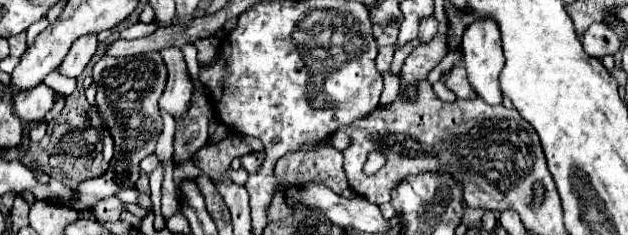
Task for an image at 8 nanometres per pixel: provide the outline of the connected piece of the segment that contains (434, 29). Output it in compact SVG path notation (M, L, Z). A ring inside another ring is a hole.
M426 17L426 19L422 19L418 39L420 39L422 43L426 43L426 41L430 41L436 33L438 33L438 21L436 21L434 17Z

